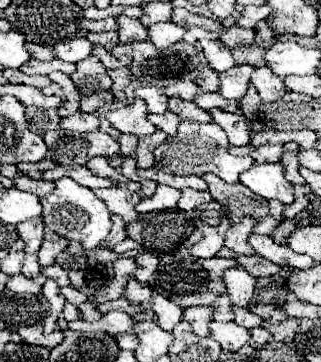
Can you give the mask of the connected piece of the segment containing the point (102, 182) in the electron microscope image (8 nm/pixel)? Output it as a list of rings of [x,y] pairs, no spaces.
[[[57,166],[57,168],[47,170],[47,172],[43,174],[43,178],[53,180],[53,182],[59,180],[59,178],[63,178],[63,176],[71,176],[73,180],[77,180],[77,182],[83,184],[83,186],[89,186],[91,190],[97,190],[97,188],[111,188],[111,186],[115,186],[113,182],[95,176],[87,166]]]

